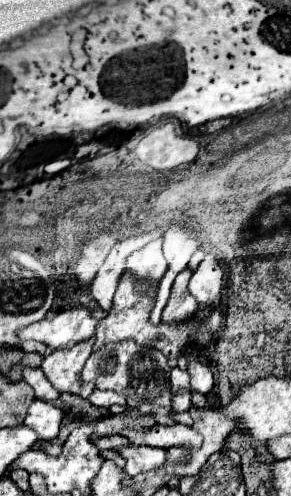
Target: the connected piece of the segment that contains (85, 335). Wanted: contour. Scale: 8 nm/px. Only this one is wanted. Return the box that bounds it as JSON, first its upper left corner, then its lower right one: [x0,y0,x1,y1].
[18,308,98,350]

